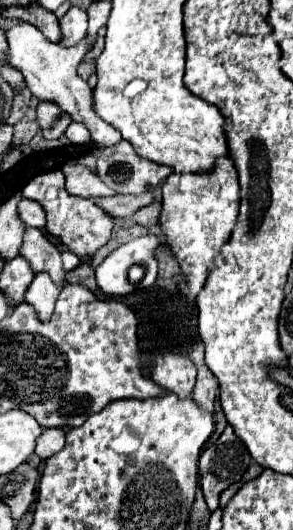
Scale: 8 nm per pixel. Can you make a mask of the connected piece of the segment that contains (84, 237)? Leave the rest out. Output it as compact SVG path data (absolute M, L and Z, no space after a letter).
M50 170L50 172L38 174L36 178L32 178L24 186L22 196L38 202L44 208L44 212L46 212L46 230L52 236L60 238L64 242L64 246L70 252L74 252L76 256L80 256L82 260L92 258L110 240L112 218L102 208L98 208L92 200L70 196L64 188L64 176L62 176L60 170Z

